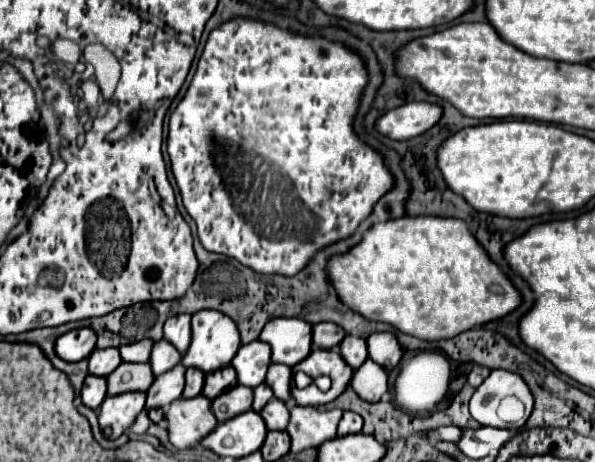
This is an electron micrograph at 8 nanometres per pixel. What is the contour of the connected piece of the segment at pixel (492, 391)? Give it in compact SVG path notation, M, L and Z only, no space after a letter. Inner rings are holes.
M492 370L492 374L476 388L472 400L470 400L470 414L480 426L490 428L506 428L506 430L518 430L526 424L534 410L534 396L530 394L530 388L526 386L524 378L520 374L508 372L508 370ZM508 398L516 398L524 404L524 412L520 420L508 422L502 412L502 404Z

